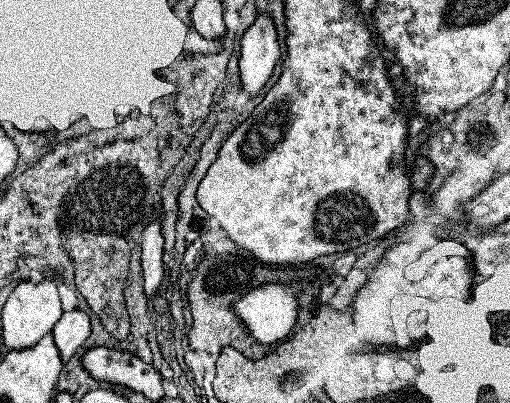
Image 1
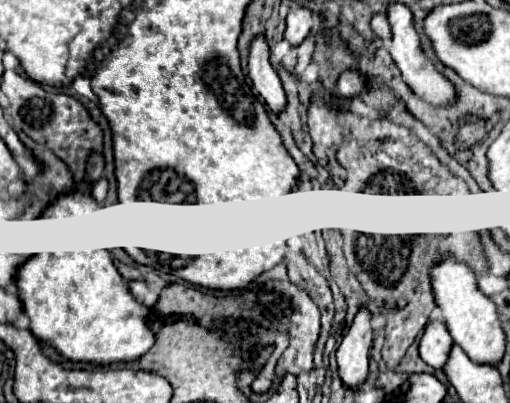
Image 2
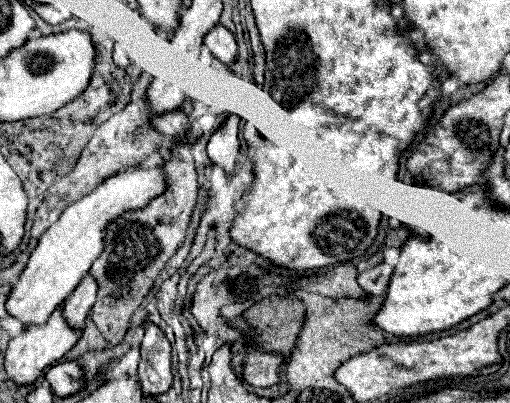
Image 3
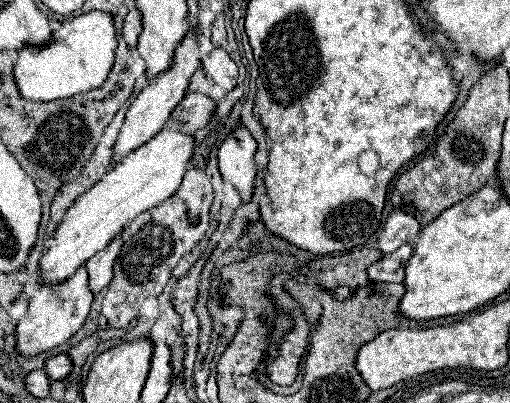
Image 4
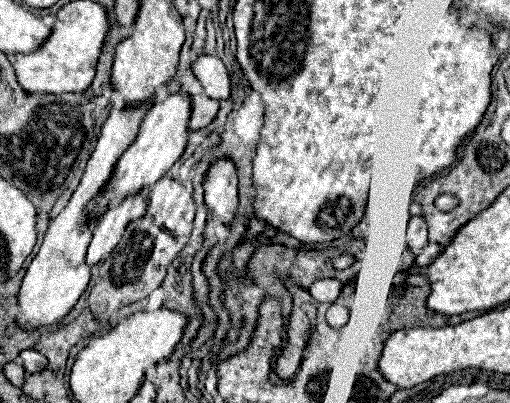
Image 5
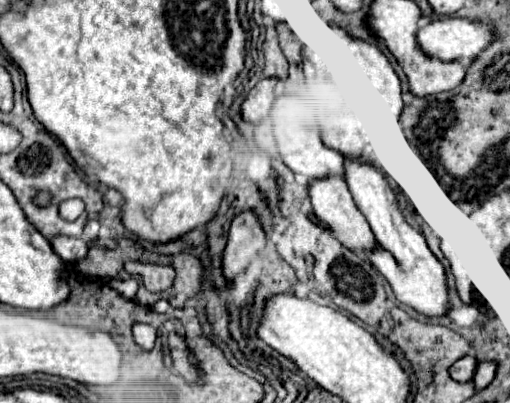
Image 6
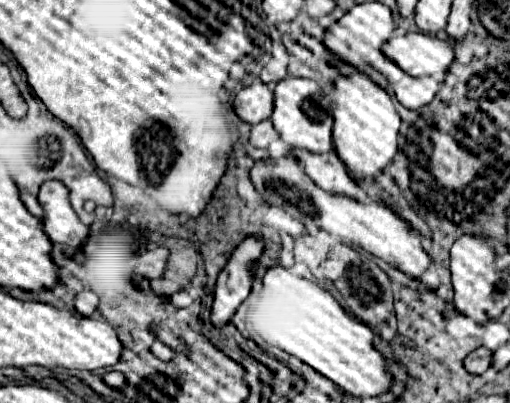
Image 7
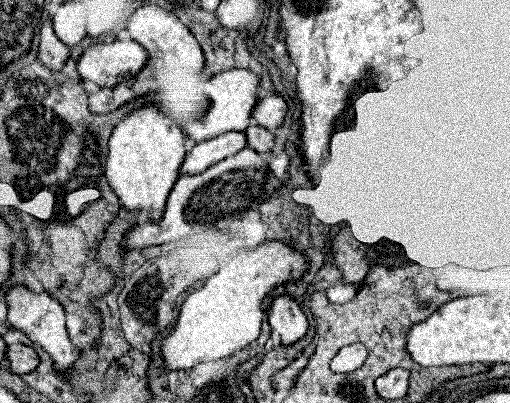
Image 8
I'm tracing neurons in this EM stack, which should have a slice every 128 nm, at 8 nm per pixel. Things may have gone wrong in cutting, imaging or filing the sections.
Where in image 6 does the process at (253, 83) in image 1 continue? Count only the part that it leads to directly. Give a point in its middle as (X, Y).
(247, 240)

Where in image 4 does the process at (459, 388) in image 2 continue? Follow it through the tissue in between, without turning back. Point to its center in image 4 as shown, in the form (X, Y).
(56, 313)

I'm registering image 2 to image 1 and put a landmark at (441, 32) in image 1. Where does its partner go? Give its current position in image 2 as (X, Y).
(73, 17)

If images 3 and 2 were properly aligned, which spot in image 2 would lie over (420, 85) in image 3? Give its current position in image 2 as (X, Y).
(93, 71)

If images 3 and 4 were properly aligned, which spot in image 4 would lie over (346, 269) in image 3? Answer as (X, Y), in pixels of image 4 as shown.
(351, 259)

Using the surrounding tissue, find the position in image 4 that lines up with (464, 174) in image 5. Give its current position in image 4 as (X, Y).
(441, 167)

